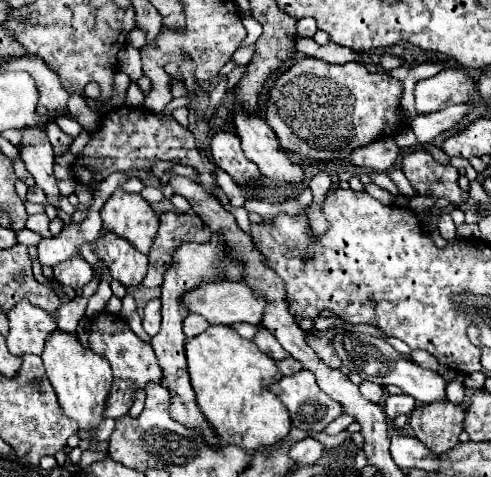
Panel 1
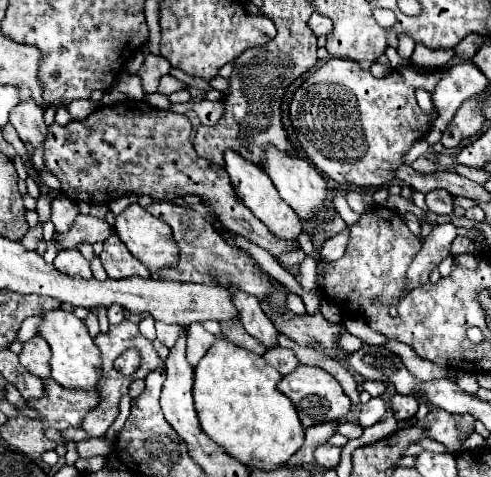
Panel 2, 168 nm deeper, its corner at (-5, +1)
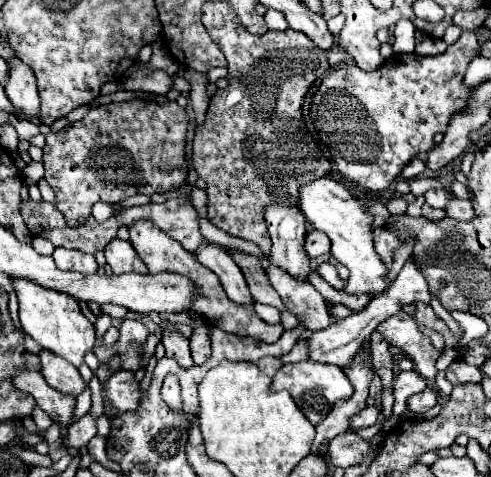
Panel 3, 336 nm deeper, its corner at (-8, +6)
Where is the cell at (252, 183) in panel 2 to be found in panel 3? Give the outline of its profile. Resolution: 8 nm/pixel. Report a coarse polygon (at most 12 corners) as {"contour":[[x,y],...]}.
{"contour":[[272,204],[266,210],[276,266],[296,280],[314,272],[304,250],[304,216]]}

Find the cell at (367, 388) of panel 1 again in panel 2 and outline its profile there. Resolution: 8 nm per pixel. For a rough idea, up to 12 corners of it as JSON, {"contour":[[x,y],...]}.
{"contour":[[371,397],[361,405],[359,425],[371,427],[385,417],[387,403]]}

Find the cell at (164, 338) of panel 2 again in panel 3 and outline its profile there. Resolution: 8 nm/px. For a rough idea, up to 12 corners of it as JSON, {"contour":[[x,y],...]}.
{"contour":[[164,330],[166,356],[182,368],[192,368],[188,340],[182,334]]}

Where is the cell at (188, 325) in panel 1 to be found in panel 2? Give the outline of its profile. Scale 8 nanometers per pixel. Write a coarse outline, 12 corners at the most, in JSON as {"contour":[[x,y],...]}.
{"contour":[[201,323],[189,325],[187,359],[195,367],[215,335]]}

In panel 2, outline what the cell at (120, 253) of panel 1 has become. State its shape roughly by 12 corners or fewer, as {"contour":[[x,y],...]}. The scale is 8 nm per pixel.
{"contour":[[111,233],[101,263],[111,279],[143,277],[149,269]]}

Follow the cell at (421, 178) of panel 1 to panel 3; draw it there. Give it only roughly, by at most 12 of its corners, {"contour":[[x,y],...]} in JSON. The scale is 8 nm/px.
{"contour":[[412,158],[400,172],[404,180],[414,180],[424,172],[424,162]]}

